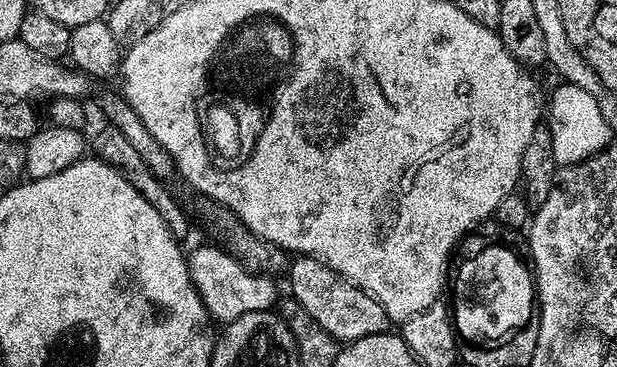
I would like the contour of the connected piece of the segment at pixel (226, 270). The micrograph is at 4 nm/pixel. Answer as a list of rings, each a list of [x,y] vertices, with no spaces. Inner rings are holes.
[[[220,246],[197,247],[187,255],[189,280],[195,285],[203,305],[210,316],[224,325],[243,317],[247,313],[270,310],[278,302],[277,287],[272,278],[248,271],[238,259],[232,259],[228,251]]]

